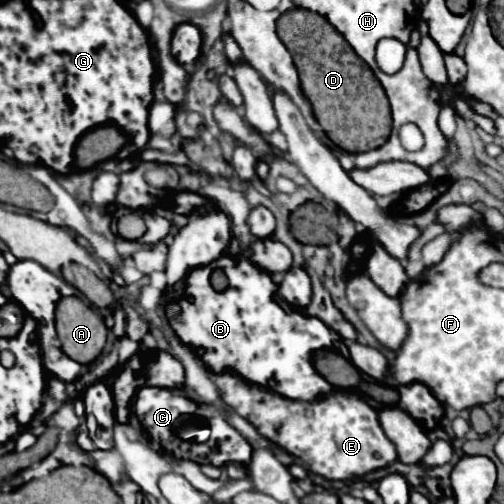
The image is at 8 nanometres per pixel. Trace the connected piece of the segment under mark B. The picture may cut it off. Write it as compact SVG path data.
M222 255L218 261L218 267L228 277L228 287L224 291L216 291L210 283L210 275L216 269L216 265L206 265L194 269L186 279L184 297L172 305L168 305L166 315L170 319L172 329L180 337L180 341L192 349L206 349L202 355L202 361L214 371L232 371L240 377L248 379L250 383L256 383L260 387L268 387L288 399L302 399L312 401L322 395L328 395L334 391L334 387L312 367L312 355L316 351L334 347L336 341L340 341L340 335L332 331L324 321L316 317L306 317L298 311L286 313L276 301L274 301L274 281L266 271L260 271L254 263L248 261L246 255Z

